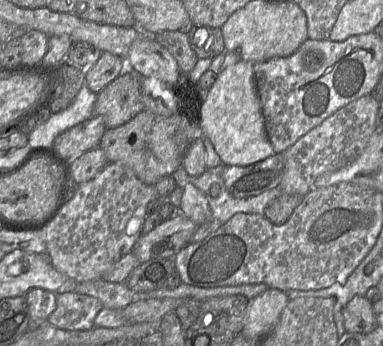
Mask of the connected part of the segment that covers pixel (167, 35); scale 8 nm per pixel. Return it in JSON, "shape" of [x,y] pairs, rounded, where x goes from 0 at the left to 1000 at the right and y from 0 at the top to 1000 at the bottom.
{"shape":[[[428,90],[410,98],[405,116],[446,153],[478,214],[493,214],[507,199],[520,168],[501,142],[486,92]]]}

